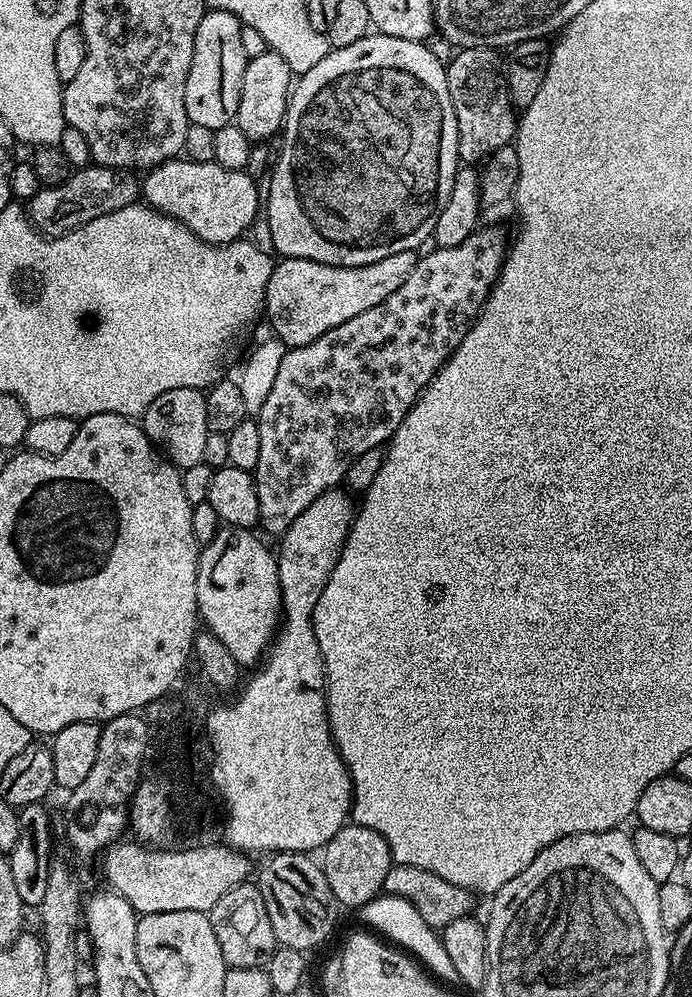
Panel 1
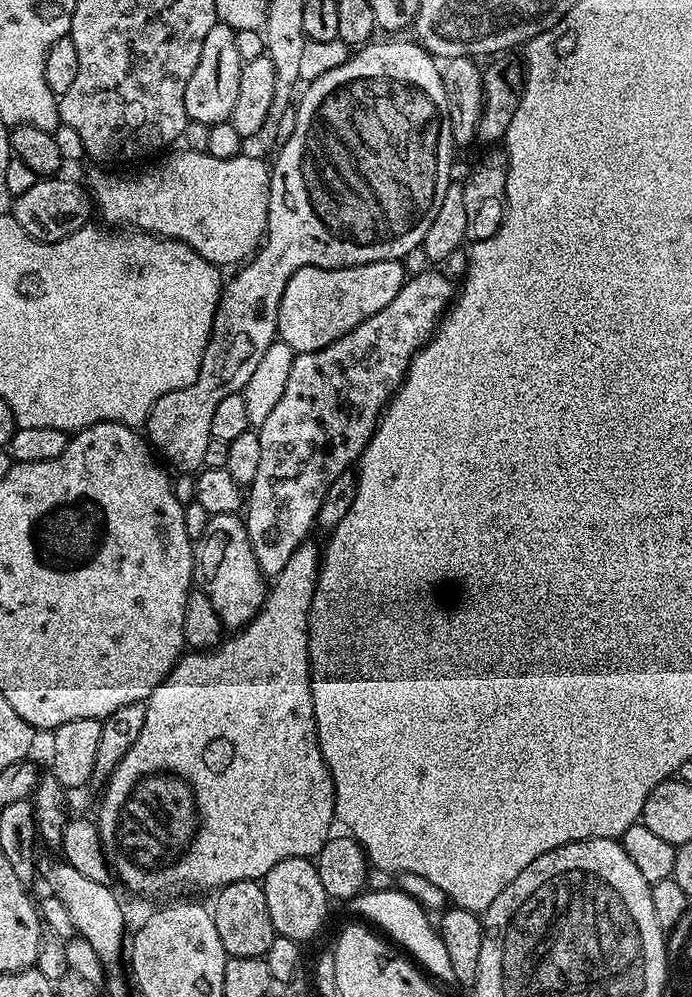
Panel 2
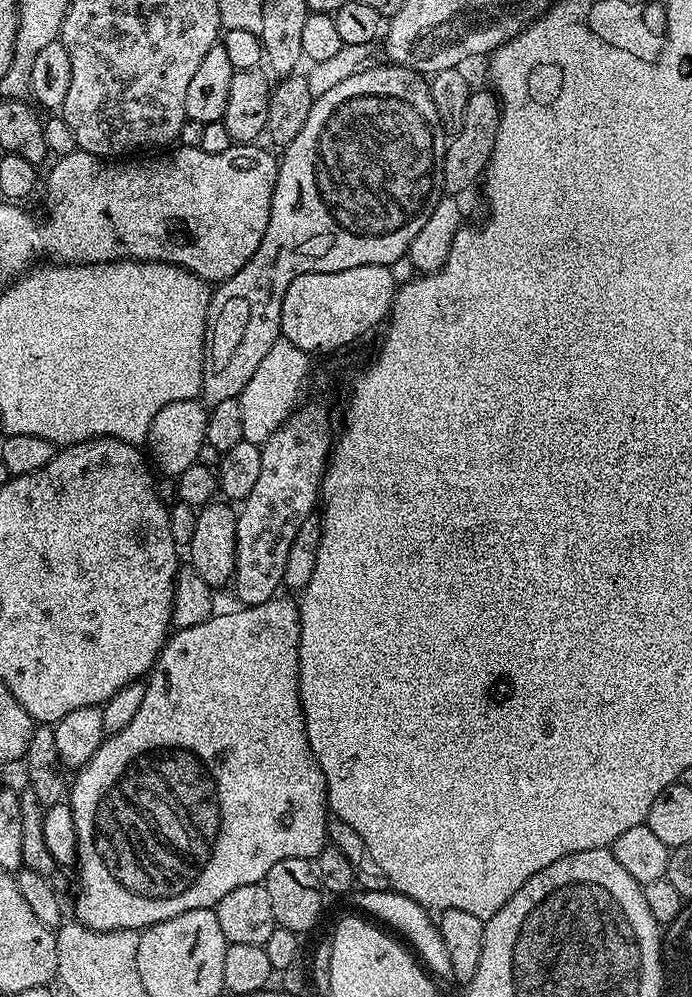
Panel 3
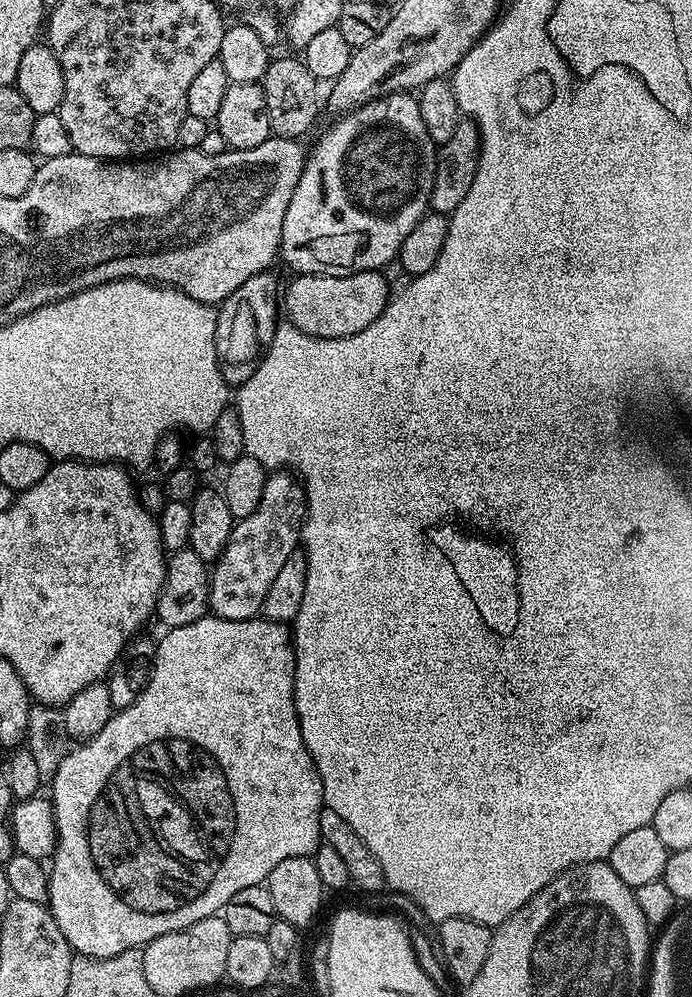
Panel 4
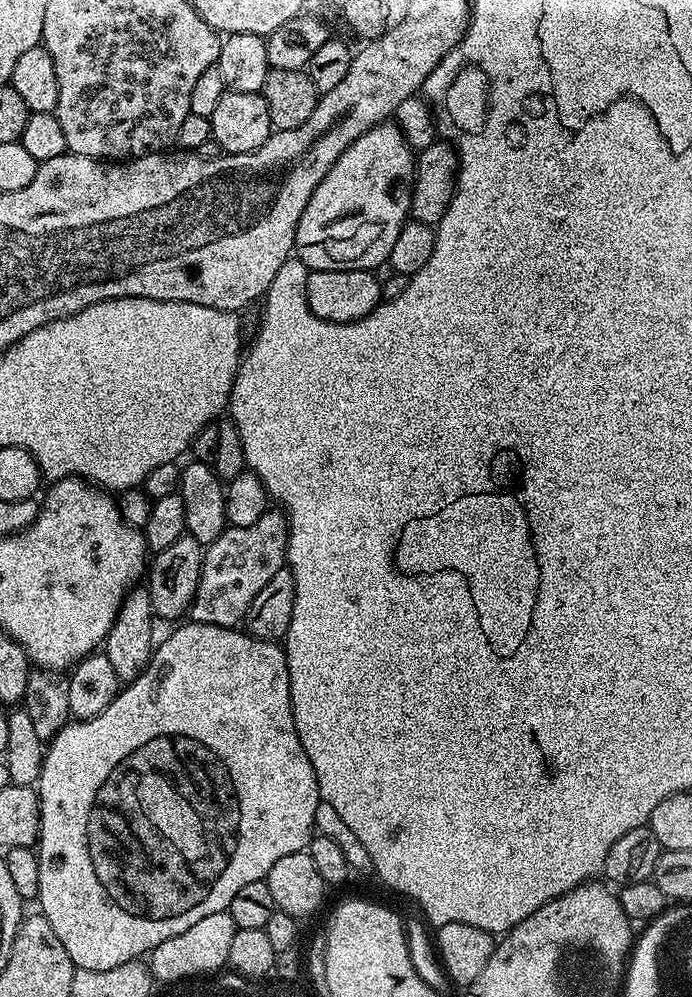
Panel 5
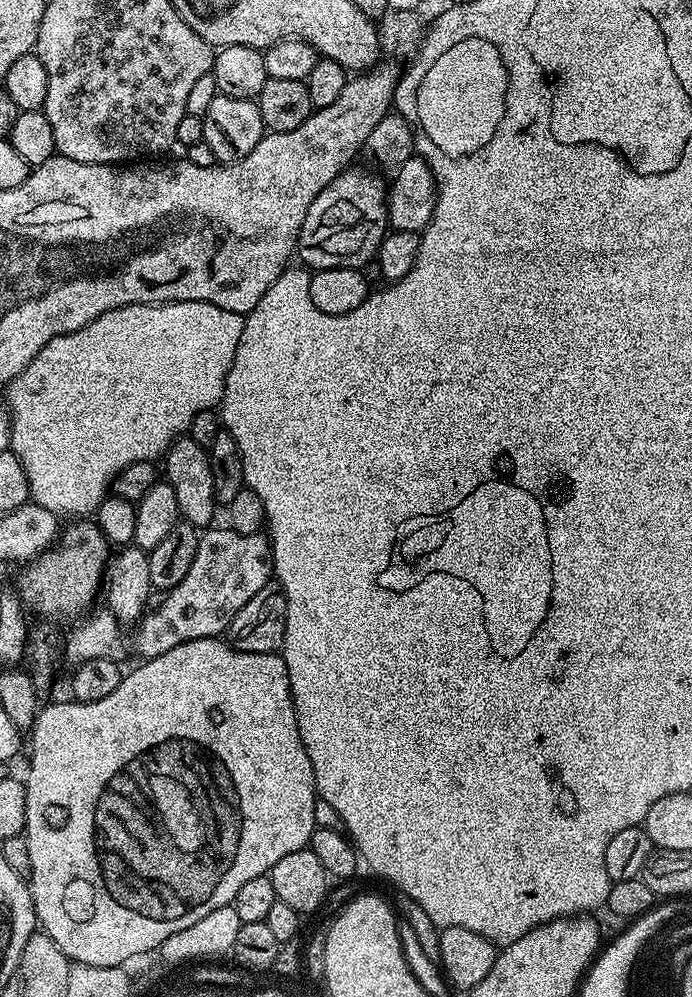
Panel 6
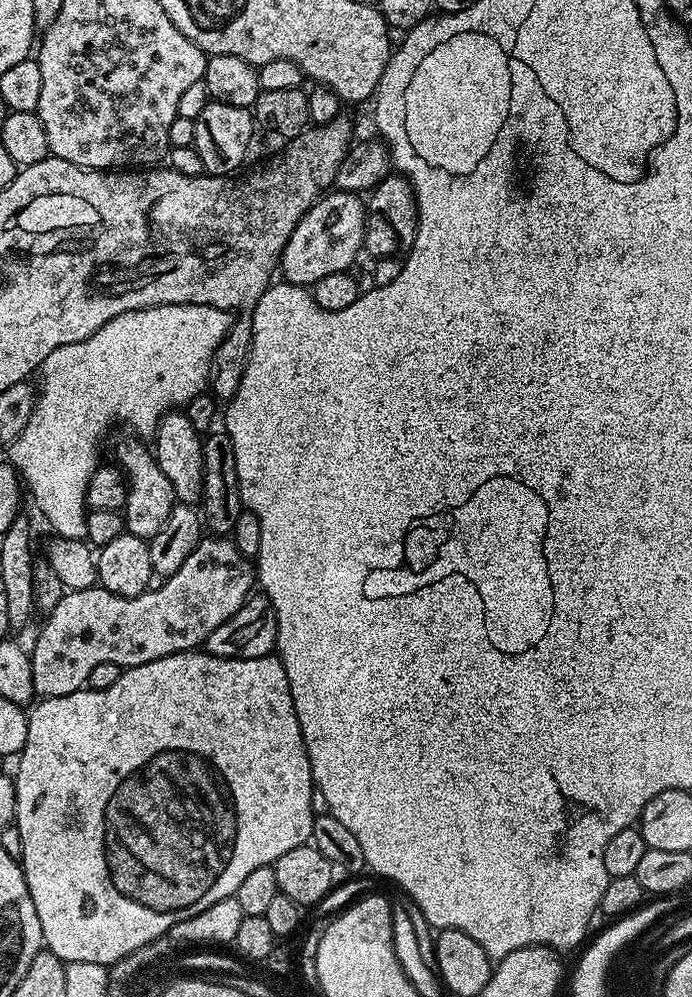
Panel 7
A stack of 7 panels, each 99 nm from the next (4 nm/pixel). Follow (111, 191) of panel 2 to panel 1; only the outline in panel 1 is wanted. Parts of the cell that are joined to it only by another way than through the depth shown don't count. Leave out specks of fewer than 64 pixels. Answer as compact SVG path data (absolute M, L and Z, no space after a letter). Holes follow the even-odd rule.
M187 158L167 160L157 168L151 169L142 180L142 200L149 208L163 212L165 216L173 216L179 224L185 226L198 238L208 244L229 244L241 239L244 232L256 220L256 211L262 208L262 192L258 189L257 181L253 180L245 171L226 170L221 164L194 162Z

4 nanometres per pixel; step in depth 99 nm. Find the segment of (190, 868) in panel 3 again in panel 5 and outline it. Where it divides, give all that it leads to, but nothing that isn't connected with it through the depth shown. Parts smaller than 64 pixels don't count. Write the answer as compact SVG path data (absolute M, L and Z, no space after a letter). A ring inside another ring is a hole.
M184 622L164 641L155 645L148 669L136 680L125 683L120 693L92 720L77 720L64 725L44 750L40 767L40 838L35 849L38 862L39 911L54 926L54 934L66 946L77 969L106 971L123 963L147 957L166 938L190 930L194 922L202 922L206 914L218 914L234 902L234 894L250 882L264 880L270 866L286 854L305 851L315 829L315 810L321 802L320 787L302 750L298 730L294 726L294 710L290 698L290 670L283 647L274 640L260 640L247 631L209 624Z

